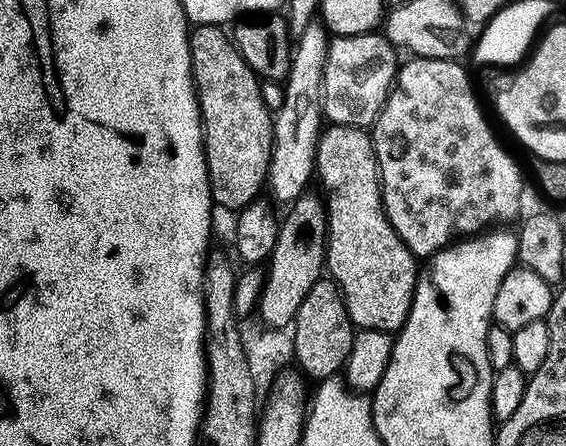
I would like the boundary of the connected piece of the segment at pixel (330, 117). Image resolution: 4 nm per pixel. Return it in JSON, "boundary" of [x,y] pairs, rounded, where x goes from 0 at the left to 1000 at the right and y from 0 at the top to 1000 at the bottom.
{"boundary":[[[670,70],[633,76],[631,81],[587,81],[580,94],[574,121],[571,164],[571,267],[580,278],[627,278],[631,283],[655,283],[664,276],[664,258],[678,242],[686,226],[686,211],[700,184],[703,159],[703,110],[691,99],[684,78]]]}

